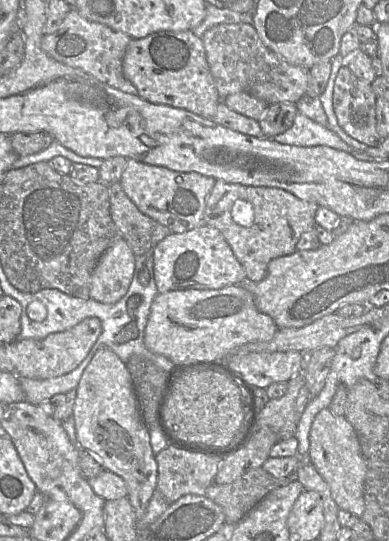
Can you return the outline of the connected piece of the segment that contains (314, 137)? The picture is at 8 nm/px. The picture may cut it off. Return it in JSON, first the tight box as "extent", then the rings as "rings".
{"extent":[273,112,357,154],"rings":[[[300,112],[296,114],[292,126],[284,133],[273,137],[273,139],[286,145],[300,147],[324,145],[349,154],[352,151],[357,151],[341,140],[329,128],[311,120]]]}

